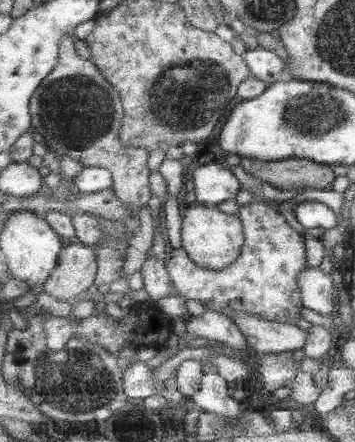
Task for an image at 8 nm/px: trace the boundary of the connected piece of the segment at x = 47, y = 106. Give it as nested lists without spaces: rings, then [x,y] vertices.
[[[75,37],[63,38],[64,42],[60,49],[60,60],[55,69],[41,82],[40,88],[33,94],[30,109],[32,112],[32,125],[44,137],[44,143],[49,150],[55,151],[57,155],[67,155],[71,159],[82,163],[83,167],[104,167],[113,175],[113,188],[120,200],[123,200],[130,209],[130,217],[124,221],[115,221],[118,224],[125,224],[128,229],[118,235],[110,235],[106,229],[103,229],[100,221],[95,215],[77,213],[73,215],[74,226],[76,227],[76,237],[84,245],[115,246],[123,253],[127,247],[127,239],[139,229],[139,211],[143,205],[153,197],[151,175],[149,169],[150,153],[145,148],[126,146],[120,137],[120,129],[126,114],[124,104],[121,99],[120,90],[116,88],[105,77],[105,74],[99,69],[98,65],[91,59],[82,59],[77,55],[75,47]]]

